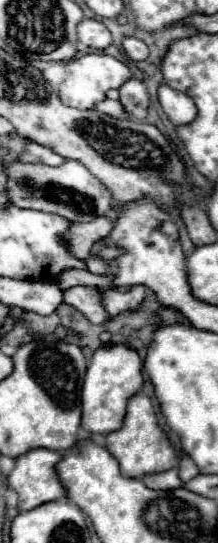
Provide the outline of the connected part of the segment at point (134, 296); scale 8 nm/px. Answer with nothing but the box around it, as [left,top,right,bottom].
[103,286,147,318]

